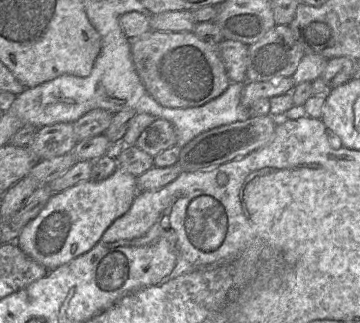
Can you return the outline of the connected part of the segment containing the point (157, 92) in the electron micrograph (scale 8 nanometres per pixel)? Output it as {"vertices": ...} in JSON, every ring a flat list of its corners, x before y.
{"vertices":[[151,30,132,39,131,55,146,91,167,108,202,106,223,94,231,83,218,44,205,42,193,32]]}

